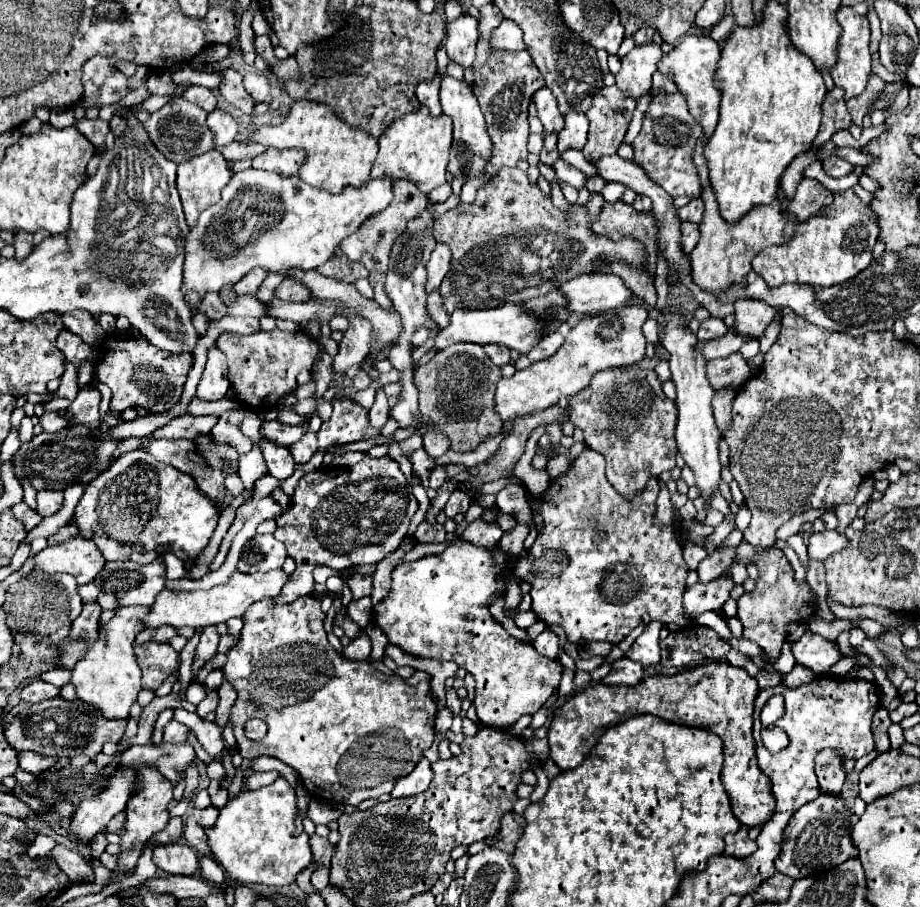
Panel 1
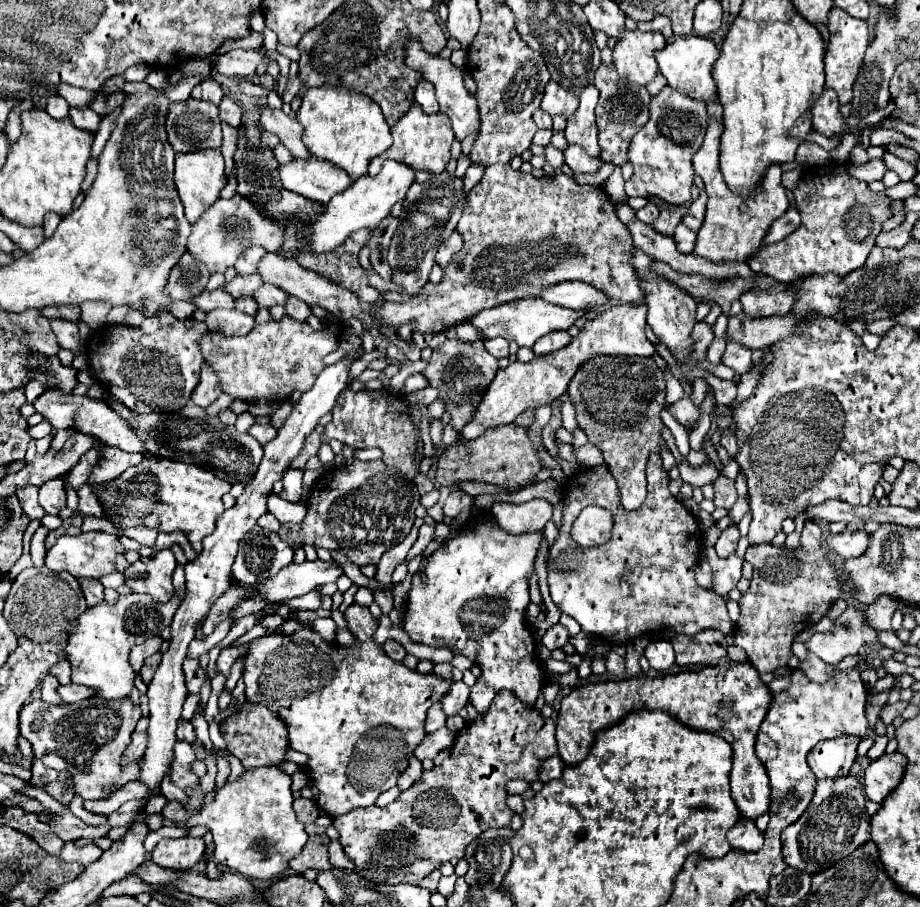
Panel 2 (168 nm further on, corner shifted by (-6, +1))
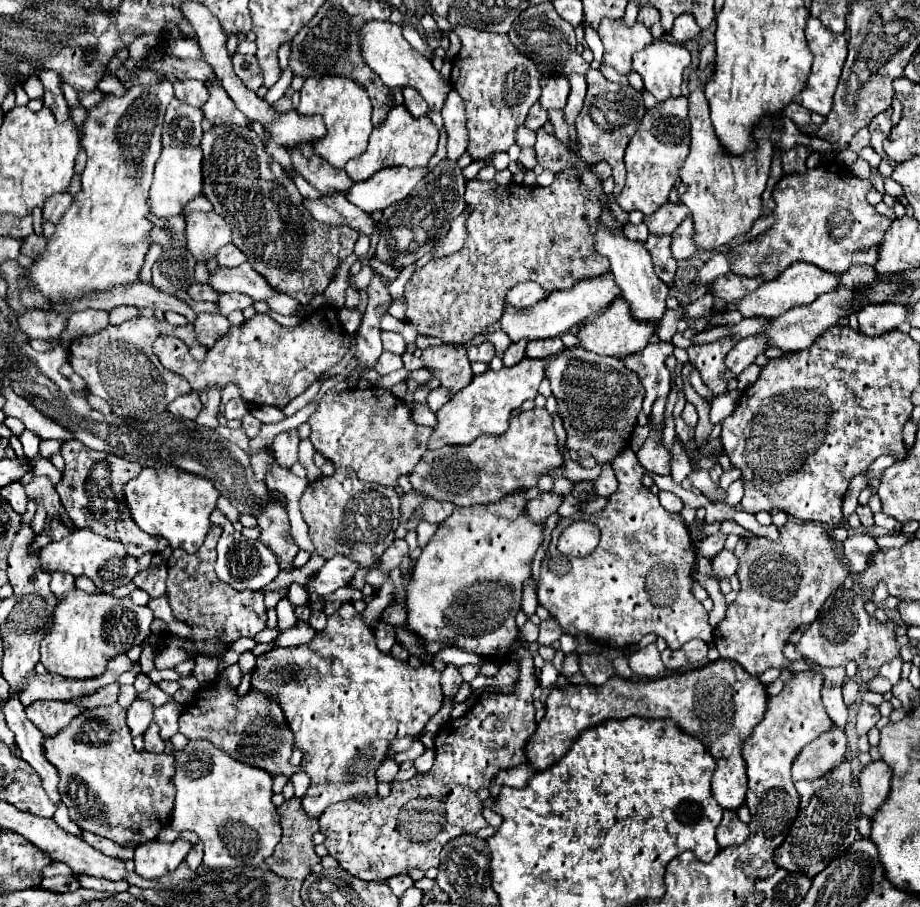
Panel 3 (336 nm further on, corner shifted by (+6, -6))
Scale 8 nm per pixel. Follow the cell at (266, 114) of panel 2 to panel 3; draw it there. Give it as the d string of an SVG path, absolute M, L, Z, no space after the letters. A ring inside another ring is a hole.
M300 145L298 149L288 151L292 157L294 169L314 185L322 195L348 193L354 181L344 169L334 169L326 159L322 159L310 145Z

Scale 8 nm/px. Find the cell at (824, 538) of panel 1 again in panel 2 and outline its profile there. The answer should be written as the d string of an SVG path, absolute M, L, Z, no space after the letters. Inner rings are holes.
M844 530L840 534L830 534L826 538L826 548L842 558L856 558L868 548L868 534L864 530L850 532Z

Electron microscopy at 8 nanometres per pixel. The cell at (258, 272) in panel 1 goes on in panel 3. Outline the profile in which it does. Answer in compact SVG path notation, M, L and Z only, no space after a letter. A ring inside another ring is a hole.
M224 245L216 253L216 261L220 267L236 267L244 263L246 259L244 259L244 253L236 245Z

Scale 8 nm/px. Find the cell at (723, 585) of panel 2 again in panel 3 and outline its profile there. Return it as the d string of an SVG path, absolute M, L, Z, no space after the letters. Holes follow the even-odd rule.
M722 549L720 555L714 555L712 557L712 573L722 579L722 577L732 577L736 573L736 567L738 567L738 559L732 551L728 549Z

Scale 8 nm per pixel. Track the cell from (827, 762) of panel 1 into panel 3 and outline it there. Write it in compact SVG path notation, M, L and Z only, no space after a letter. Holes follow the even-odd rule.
M832 727L822 733L818 739L808 743L792 765L792 779L816 779L816 775L824 775L832 763L840 763L846 753L846 735L844 729Z

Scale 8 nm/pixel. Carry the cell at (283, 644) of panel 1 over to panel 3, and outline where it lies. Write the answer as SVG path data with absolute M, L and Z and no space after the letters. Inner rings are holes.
M344 603L334 615L328 617L326 627L318 631L310 643L276 647L266 655L260 655L252 677L254 689L280 703L294 733L296 747L304 753L302 767L310 775L312 785L306 791L302 803L308 815L312 815L314 819L318 819L328 805L340 803L352 795L376 795L378 781L374 771L386 757L388 743L394 737L418 735L444 703L440 671L436 671L432 665L414 669L412 665L398 661L388 653L382 653L376 647L372 627L362 621L362 615L350 603Z

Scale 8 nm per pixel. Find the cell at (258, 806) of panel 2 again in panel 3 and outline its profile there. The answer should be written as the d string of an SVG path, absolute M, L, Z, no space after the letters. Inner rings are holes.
M194 739L182 751L172 749L176 759L176 773L172 775L172 785L176 785L174 809L170 827L174 831L194 831L204 845L204 865L210 869L232 869L232 867L258 867L268 855L272 855L276 843L280 841L280 815L272 803L272 777L266 771L248 767L216 749L214 745Z

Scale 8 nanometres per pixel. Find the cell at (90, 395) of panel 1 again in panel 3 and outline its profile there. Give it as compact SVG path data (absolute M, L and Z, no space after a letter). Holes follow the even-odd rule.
M50 439L50 441L42 441L40 443L40 455L42 457L46 457L46 459L50 459L52 457L52 453L56 453L58 449L62 447L62 439Z

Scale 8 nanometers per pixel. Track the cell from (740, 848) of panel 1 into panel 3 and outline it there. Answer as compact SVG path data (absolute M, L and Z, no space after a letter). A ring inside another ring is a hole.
M724 811L724 817L716 829L716 841L718 845L724 849L728 845L738 845L738 843L744 843L744 839L748 839L750 831L748 831L748 825L742 823L736 815L736 811Z

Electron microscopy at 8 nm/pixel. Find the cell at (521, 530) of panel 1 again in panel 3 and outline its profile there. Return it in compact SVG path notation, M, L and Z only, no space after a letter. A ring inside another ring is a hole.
M554 491L542 493L540 497L528 501L528 515L532 521L546 521L548 515L556 513L558 507L562 505L562 495L556 495Z

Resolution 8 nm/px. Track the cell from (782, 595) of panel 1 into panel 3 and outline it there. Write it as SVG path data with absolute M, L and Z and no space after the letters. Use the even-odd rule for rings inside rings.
M788 521L778 531L778 541L772 541L768 537L742 537L738 541L734 555L740 559L736 575L742 587L738 591L738 597L728 605L726 617L718 623L714 631L714 645L720 651L720 657L740 663L750 675L762 675L770 667L780 671L788 669L792 673L810 673L810 667L804 661L788 661L782 655L782 649L794 629L816 619L824 601L830 597L834 589L844 585L844 579L850 573L848 565L840 559L840 545L830 537L830 533L820 523Z

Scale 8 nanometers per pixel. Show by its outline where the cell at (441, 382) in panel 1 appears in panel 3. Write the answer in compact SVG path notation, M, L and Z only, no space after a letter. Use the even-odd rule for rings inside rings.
M452 345L428 347L422 351L422 361L432 371L434 377L442 381L442 387L450 389L450 395L466 387L472 379L470 361L466 357L466 349L456 349Z

